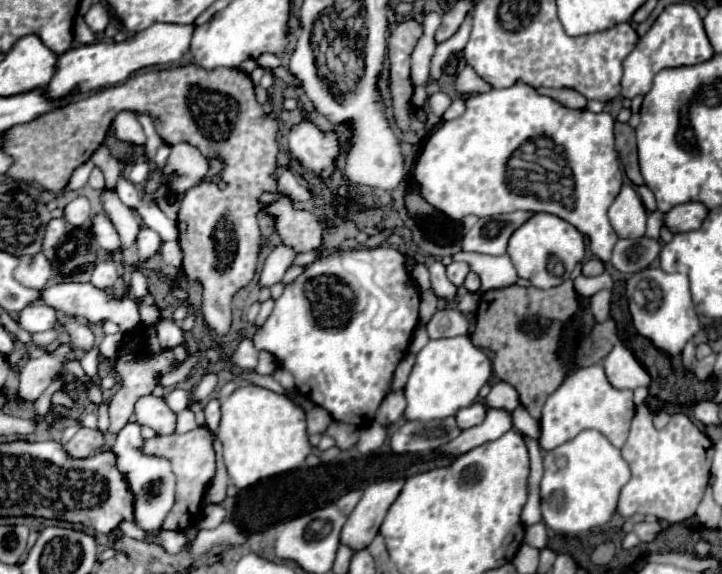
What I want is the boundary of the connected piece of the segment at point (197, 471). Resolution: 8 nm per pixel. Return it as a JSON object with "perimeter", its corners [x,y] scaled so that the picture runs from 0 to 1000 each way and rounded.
{"perimeter":[[[281,739],[273,742],[256,756],[234,756],[234,760],[215,760],[209,767],[198,770],[198,791],[215,791],[220,798],[231,798],[237,805],[237,819],[245,833],[242,847],[242,882],[237,885],[237,895],[231,895],[226,909],[226,923],[256,923],[267,895],[278,899],[278,875],[284,864],[284,854],[289,850],[295,829],[298,829],[298,780],[295,780],[295,753]]]}

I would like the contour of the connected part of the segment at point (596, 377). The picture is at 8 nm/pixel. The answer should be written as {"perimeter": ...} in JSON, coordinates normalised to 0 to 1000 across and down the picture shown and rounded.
{"perimeter":[[[832,634],[805,641],[796,652],[785,655],[785,662],[760,690],[752,725],[749,725],[749,763],[747,774],[752,784],[766,784],[780,770],[796,763],[805,749],[827,749],[832,753],[852,780],[860,780],[868,767],[871,742],[880,721],[877,683],[874,679],[852,679],[838,655]]]}

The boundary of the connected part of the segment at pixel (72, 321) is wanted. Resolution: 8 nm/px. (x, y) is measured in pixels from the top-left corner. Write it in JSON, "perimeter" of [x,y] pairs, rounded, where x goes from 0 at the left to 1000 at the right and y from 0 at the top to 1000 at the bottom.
{"perimeter":[[[79,544],[82,551],[82,561],[90,564],[96,585],[98,585],[98,603],[104,610],[115,610],[115,613],[123,613],[129,603],[132,603],[132,585],[126,578],[126,571],[118,564],[118,561],[109,561],[107,554],[101,551],[93,551],[87,544]]]}

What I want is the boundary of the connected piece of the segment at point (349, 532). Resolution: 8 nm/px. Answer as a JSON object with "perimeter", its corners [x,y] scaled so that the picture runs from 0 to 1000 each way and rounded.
{"perimeter":[[[533,836],[511,843],[503,854],[503,864],[492,882],[492,889],[483,895],[470,930],[470,948],[483,951],[489,962],[508,955],[522,934],[539,882],[553,864],[558,840],[561,836]]]}

